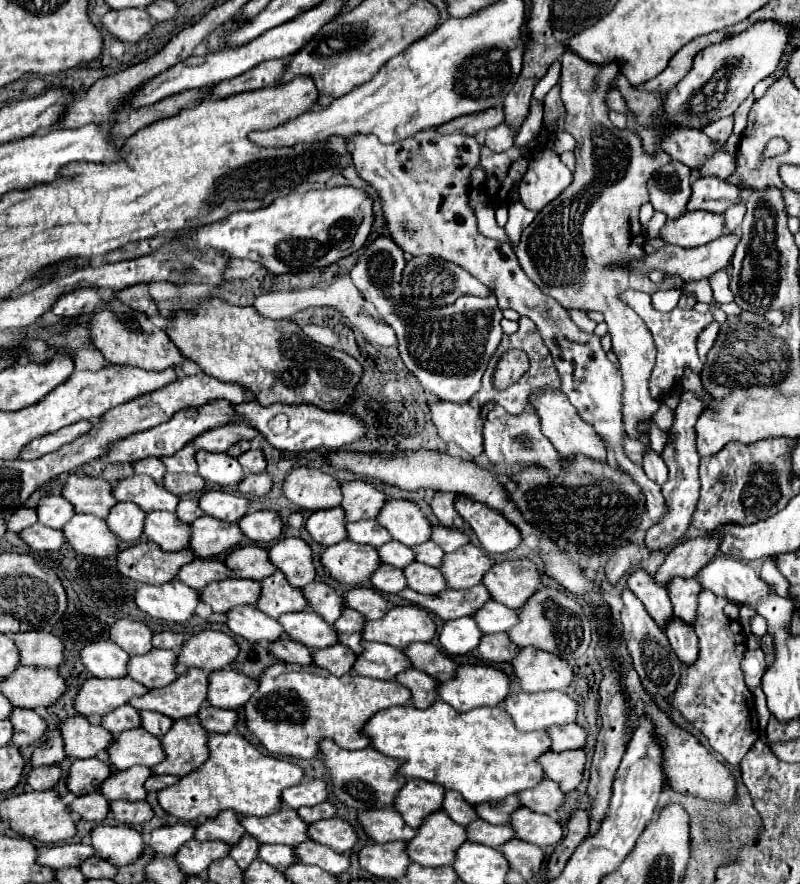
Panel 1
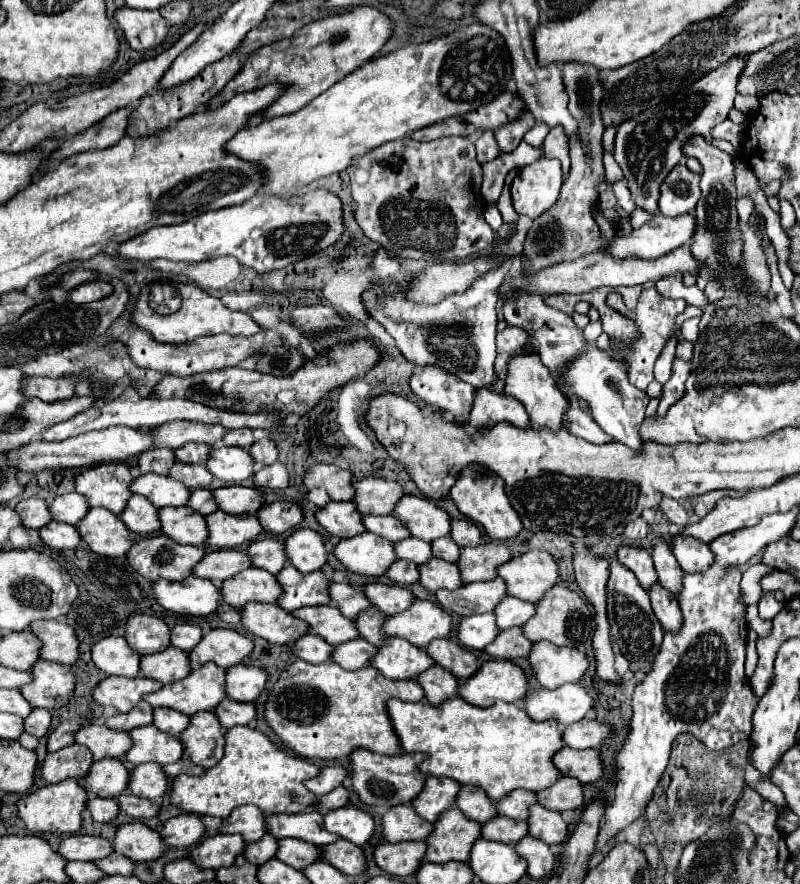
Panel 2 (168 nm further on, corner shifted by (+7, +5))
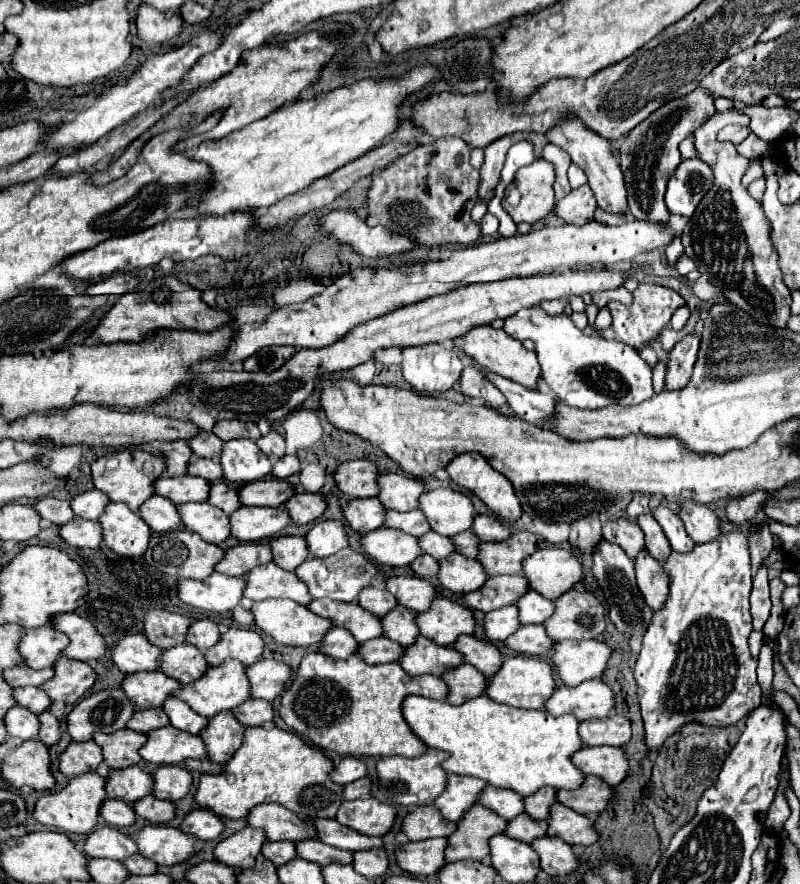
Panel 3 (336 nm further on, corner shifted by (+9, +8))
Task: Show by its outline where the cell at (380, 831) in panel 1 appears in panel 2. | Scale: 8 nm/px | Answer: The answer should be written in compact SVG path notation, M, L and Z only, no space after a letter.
M395 806L383 816L383 836L387 842L427 840L433 832L433 824L423 820L413 806Z

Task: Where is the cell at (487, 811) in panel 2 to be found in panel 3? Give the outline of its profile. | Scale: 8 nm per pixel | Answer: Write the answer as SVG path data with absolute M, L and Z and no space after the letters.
M487 787L483 795L479 795L479 805L497 811L497 815L503 815L503 819L513 819L519 813L523 813L523 797L515 795L515 791L501 789L501 787Z

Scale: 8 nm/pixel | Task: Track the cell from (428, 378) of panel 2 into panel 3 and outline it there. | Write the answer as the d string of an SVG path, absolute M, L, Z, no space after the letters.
M451 341L403 349L403 377L419 393L445 393L453 389L463 371L463 361Z

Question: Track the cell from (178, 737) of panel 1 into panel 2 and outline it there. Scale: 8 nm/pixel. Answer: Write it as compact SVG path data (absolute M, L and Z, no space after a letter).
M201 712L193 716L193 726L181 734L185 754L193 764L203 768L213 768L225 754L225 734L217 714Z

